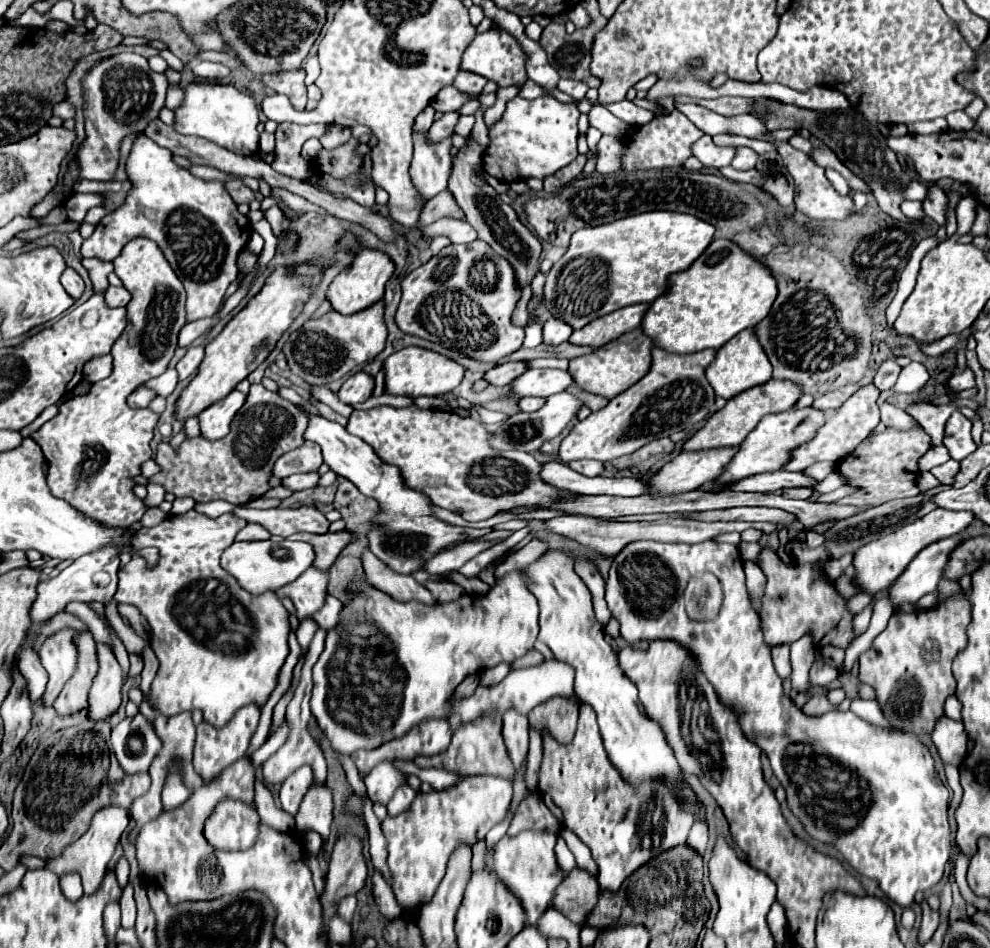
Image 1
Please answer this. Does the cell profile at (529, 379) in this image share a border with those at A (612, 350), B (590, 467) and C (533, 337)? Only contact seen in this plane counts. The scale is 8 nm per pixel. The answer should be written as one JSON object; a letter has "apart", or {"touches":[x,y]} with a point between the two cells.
{"A":{"touches":[571,375]},"B":"apart","C":"apart"}

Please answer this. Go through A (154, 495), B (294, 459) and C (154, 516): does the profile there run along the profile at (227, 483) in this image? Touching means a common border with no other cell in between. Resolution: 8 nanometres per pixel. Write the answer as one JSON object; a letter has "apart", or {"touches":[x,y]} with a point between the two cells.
{"A":{"touches":[158,484]},"B":{"touches":[283,454]},"C":"apart"}

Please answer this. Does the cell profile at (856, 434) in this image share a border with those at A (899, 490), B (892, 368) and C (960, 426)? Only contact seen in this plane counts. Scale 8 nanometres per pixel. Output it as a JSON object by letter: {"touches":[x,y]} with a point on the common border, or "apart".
{"A":{"touches":[853,447]},"B":{"touches":[875,386]},"C":"apart"}

